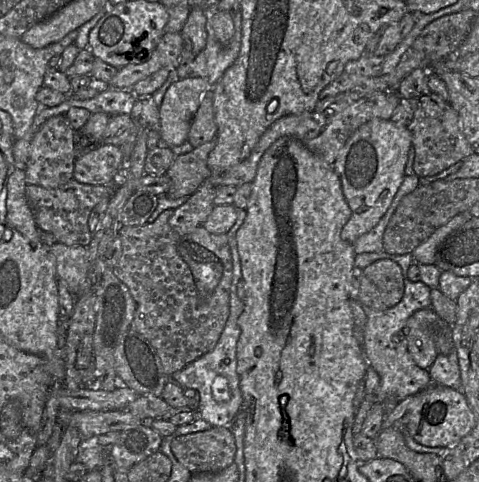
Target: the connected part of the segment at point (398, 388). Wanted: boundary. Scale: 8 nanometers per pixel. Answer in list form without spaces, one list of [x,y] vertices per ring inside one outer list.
[[[412,253],[405,255],[392,255],[392,260],[402,268],[405,292],[402,300],[392,308],[377,311],[363,306],[367,315],[367,323],[364,331],[364,354],[369,365],[380,376],[380,389],[377,395],[377,403],[383,404],[386,400],[402,402],[408,396],[415,396],[421,391],[433,386],[433,381],[428,370],[421,369],[413,360],[408,351],[407,341],[403,335],[403,329],[408,319],[418,310],[431,308],[431,288],[424,282],[412,282],[408,271],[414,263]]]

